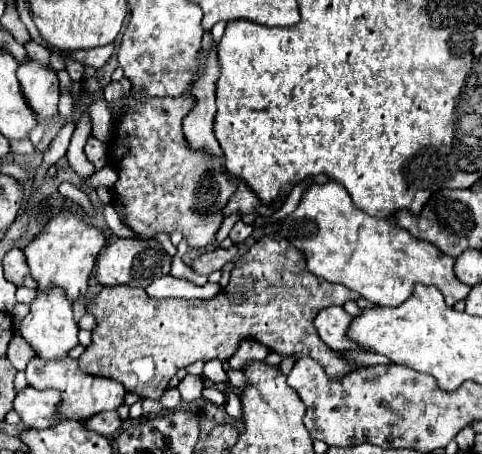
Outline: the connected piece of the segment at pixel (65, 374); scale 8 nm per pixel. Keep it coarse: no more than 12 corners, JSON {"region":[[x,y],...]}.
{"region":[[76,359],[26,367],[28,385],[58,389],[58,413],[90,419],[122,405],[126,389]]}

